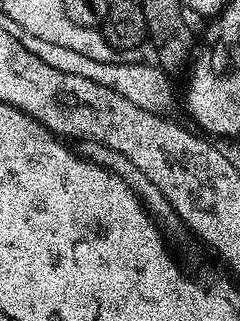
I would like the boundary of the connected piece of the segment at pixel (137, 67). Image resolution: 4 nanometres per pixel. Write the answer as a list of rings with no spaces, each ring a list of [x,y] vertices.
[[[38,37],[30,39],[29,47],[37,59],[43,60],[44,63],[51,65],[53,68],[58,68],[59,71],[95,80],[96,83],[119,92],[121,96],[152,114],[165,116],[170,113],[169,109],[173,106],[173,82],[169,78],[172,77],[162,70],[160,65],[154,64],[152,61],[150,61],[151,63],[148,60],[140,62],[97,61],[91,57],[83,56],[81,53],[62,48],[59,44],[48,43],[47,40]]]

